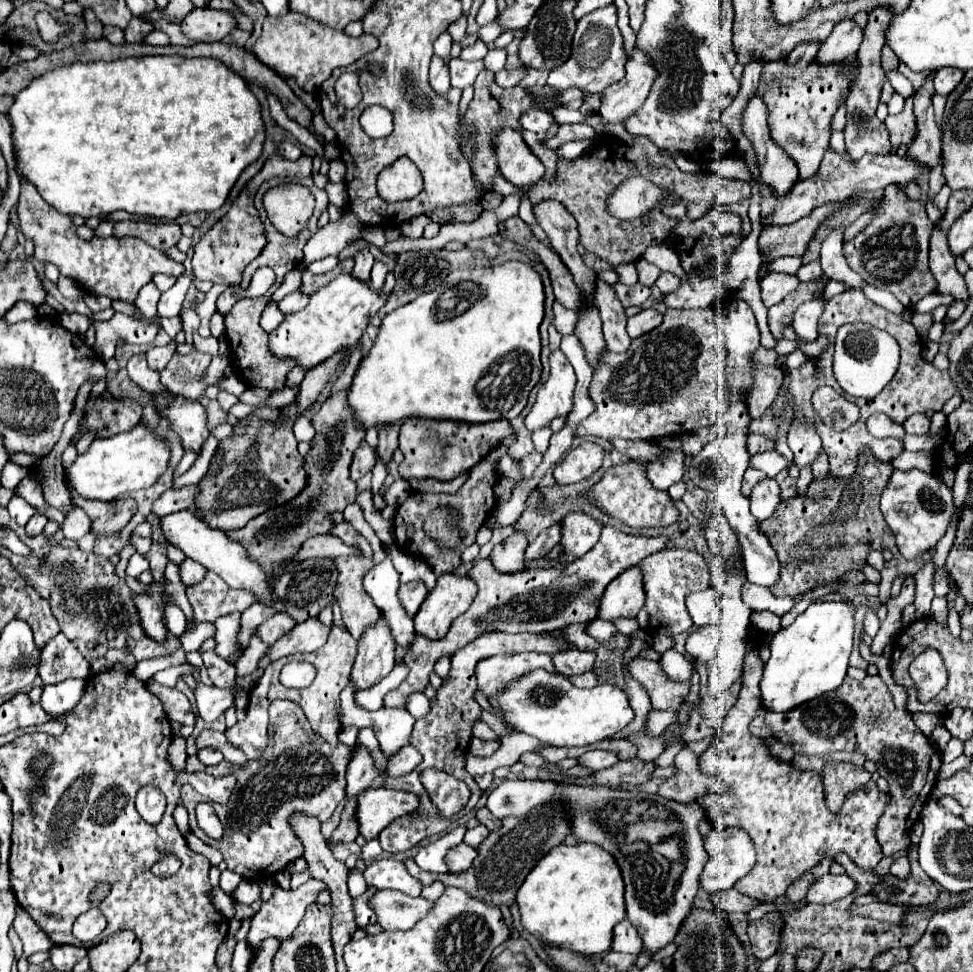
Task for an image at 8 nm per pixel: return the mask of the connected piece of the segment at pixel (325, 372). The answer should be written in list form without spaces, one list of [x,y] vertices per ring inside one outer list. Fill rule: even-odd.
[[[340,350],[326,358],[320,366],[308,370],[300,382],[296,400],[280,408],[280,418],[276,422],[264,422],[256,416],[246,416],[234,426],[234,434],[230,438],[220,440],[216,454],[222,454],[222,468],[216,474],[204,474],[204,478],[198,482],[198,496],[194,506],[200,520],[222,532],[238,530],[262,512],[290,502],[306,488],[308,474],[304,470],[304,458],[298,452],[292,426],[306,410],[314,406],[320,392],[346,356],[348,350]]]

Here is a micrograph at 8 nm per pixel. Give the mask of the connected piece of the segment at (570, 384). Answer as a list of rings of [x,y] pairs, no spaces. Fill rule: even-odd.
[[[556,350],[550,354],[550,368],[550,378],[538,390],[536,402],[524,420],[530,432],[550,426],[550,422],[558,416],[566,418],[574,406],[572,396],[576,386],[576,374],[572,372],[572,364],[560,350]]]

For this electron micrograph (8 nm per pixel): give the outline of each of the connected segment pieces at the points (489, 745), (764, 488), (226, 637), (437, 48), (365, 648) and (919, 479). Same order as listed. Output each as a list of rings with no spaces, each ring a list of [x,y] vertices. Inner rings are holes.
[[[474,737],[469,746],[469,752],[476,756],[490,756],[499,748],[497,741],[483,740]]]
[[[774,478],[760,480],[750,496],[750,512],[756,520],[766,520],[776,510],[776,504],[780,504],[780,488]]]
[[[232,612],[214,622],[216,626],[216,654],[224,660],[232,658],[232,650],[236,650],[236,630],[240,626],[240,612]]]
[[[448,32],[440,34],[434,42],[434,56],[438,58],[448,58],[450,56],[450,48],[452,48],[452,38]]]
[[[380,616],[376,624],[364,628],[358,640],[358,656],[350,676],[356,690],[374,686],[394,668],[394,650],[396,640],[392,638],[390,624],[384,616]]]
[[[894,470],[880,498],[880,512],[896,538],[900,554],[904,558],[916,558],[918,554],[934,550],[936,542],[946,534],[946,526],[954,514],[952,490],[936,476],[922,470]]]

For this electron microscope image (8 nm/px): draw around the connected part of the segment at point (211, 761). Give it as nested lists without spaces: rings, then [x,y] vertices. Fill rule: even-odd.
[[[200,748],[200,750],[198,750],[198,760],[200,760],[202,764],[206,764],[206,766],[214,766],[214,764],[218,764],[222,758],[224,758],[224,756],[222,756],[220,750],[216,750],[216,748]]]

